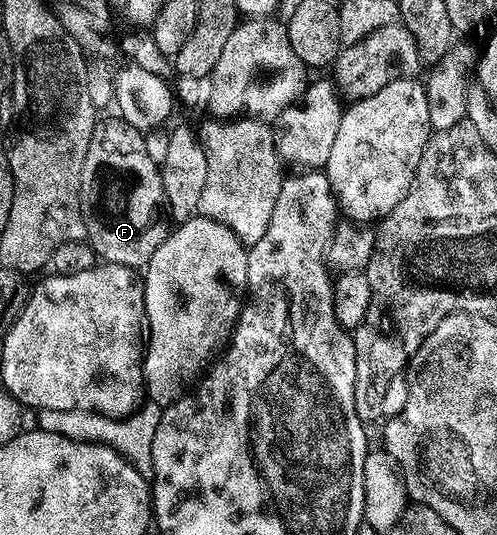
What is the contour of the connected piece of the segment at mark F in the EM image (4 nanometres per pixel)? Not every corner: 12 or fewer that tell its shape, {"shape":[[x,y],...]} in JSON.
{"shape":[[99,119],[80,170],[95,257],[145,269],[168,235],[146,136]]}

